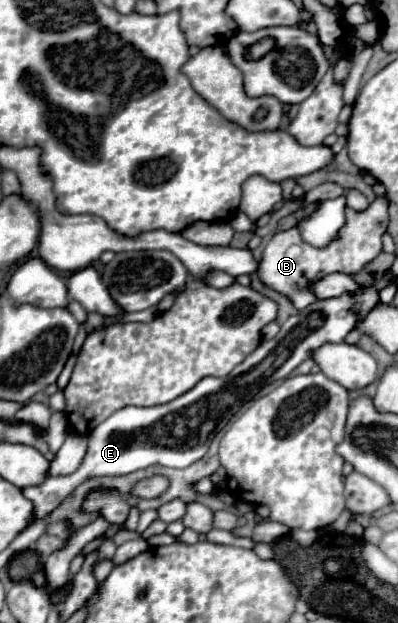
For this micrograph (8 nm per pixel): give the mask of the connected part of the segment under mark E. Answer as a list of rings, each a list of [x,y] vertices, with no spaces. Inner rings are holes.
[[[361,287],[355,295],[341,295],[337,299],[323,299],[323,301],[315,301],[313,305],[309,305],[307,309],[303,309],[303,313],[297,313],[293,317],[289,317],[283,325],[281,331],[277,333],[277,337],[263,341],[243,363],[239,363],[229,375],[225,377],[203,377],[193,389],[189,389],[187,393],[179,395],[177,399],[165,403],[165,405],[157,405],[157,407],[123,407],[119,411],[115,411],[109,419],[105,419],[103,423],[99,423],[91,433],[89,433],[89,447],[87,447],[87,455],[81,463],[81,467],[67,477],[47,477],[41,485],[33,485],[23,489],[23,495],[27,499],[33,501],[35,511],[37,511],[37,519],[49,515],[55,507],[59,507],[59,503],[85,479],[89,477],[103,477],[103,475],[127,475],[139,469],[145,469],[149,465],[163,465],[163,467],[189,467],[191,463],[199,461],[207,449],[209,443],[213,441],[213,437],[227,425],[227,421],[241,409],[243,403],[251,401],[265,385],[271,385],[273,381],[285,379],[287,375],[291,375],[291,371],[303,363],[305,359],[311,357],[313,351],[317,351],[321,345],[325,343],[341,343],[345,339],[345,335],[355,327],[355,323],[373,307],[373,303],[379,301],[377,289],[375,287]]]

